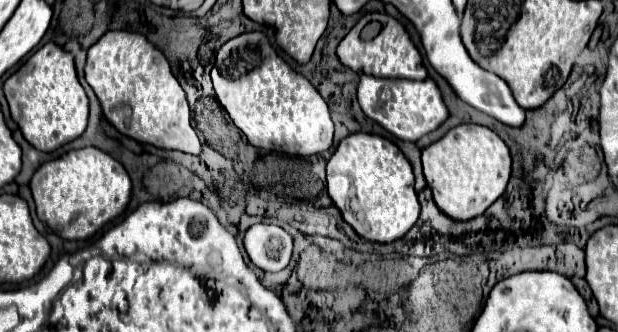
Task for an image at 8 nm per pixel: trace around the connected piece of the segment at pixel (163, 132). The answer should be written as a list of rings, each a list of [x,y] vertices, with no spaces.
[[[108,30],[88,50],[86,82],[100,100],[106,120],[124,136],[164,150],[200,154],[200,140],[190,124],[186,92],[174,78],[164,54],[146,36],[128,30]]]

